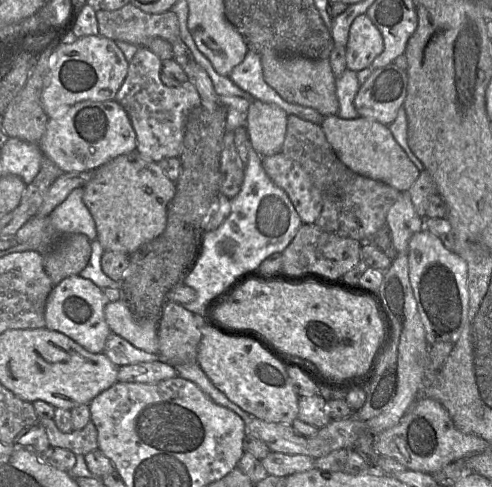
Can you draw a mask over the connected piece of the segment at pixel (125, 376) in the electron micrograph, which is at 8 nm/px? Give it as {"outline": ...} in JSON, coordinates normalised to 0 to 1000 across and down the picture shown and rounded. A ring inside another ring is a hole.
{"outline":[[[327,741],[244,752],[238,780],[246,786],[319,786],[360,772],[358,758]]]}

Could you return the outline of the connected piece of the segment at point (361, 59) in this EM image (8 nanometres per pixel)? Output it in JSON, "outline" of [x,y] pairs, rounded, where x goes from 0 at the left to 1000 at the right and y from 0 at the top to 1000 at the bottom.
{"outline":[[[744,27],[726,33],[711,53],[703,92],[705,142],[728,148],[750,140],[778,101],[778,76],[770,60]]]}

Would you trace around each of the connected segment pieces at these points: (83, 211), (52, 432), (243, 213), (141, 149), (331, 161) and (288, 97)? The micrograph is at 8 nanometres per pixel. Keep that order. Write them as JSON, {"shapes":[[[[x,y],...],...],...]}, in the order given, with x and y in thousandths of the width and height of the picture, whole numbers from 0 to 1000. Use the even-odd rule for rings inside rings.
{"shapes":[[[[169,386],[148,388],[134,409],[100,441],[100,454],[118,483],[171,480],[181,495],[197,491],[193,454],[167,411]]],[[[79,860],[77,873],[91,881],[104,918],[136,922],[169,936],[199,924],[199,889],[185,864],[169,881],[142,889],[124,887],[108,860]]],[[[506,298],[494,378],[486,396],[467,413],[467,439],[441,470],[415,480],[407,526],[386,563],[370,579],[398,598],[398,614],[370,626],[386,641],[407,647],[417,622],[476,569],[494,556],[526,548],[549,524],[573,520],[614,460],[583,398],[551,372],[533,341],[533,322]]],[[[285,94],[262,127],[258,156],[232,205],[258,230],[276,275],[276,310],[297,329],[321,335],[329,326],[364,322],[370,310],[374,265],[382,232],[409,218],[409,201],[390,164],[362,179],[333,175],[325,160],[329,123],[303,99]]],[[[585,236],[571,314],[608,335],[650,392],[657,423],[640,456],[648,468],[740,499],[785,464],[787,437],[815,394],[778,374],[724,357],[703,343],[665,290],[652,259]]],[[[555,103],[530,109],[539,166],[581,207],[628,220],[657,238],[685,236],[689,209],[683,195],[683,158],[669,121],[632,123],[610,115],[575,117]]]]}

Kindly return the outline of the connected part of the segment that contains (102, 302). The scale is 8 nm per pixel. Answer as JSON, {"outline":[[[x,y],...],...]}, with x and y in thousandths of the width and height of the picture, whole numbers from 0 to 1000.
{"outline":[[[148,565],[110,585],[91,628],[91,674],[122,682],[185,725],[209,725],[215,698],[228,684],[215,657],[211,634],[220,614],[209,593],[187,577]]]}

